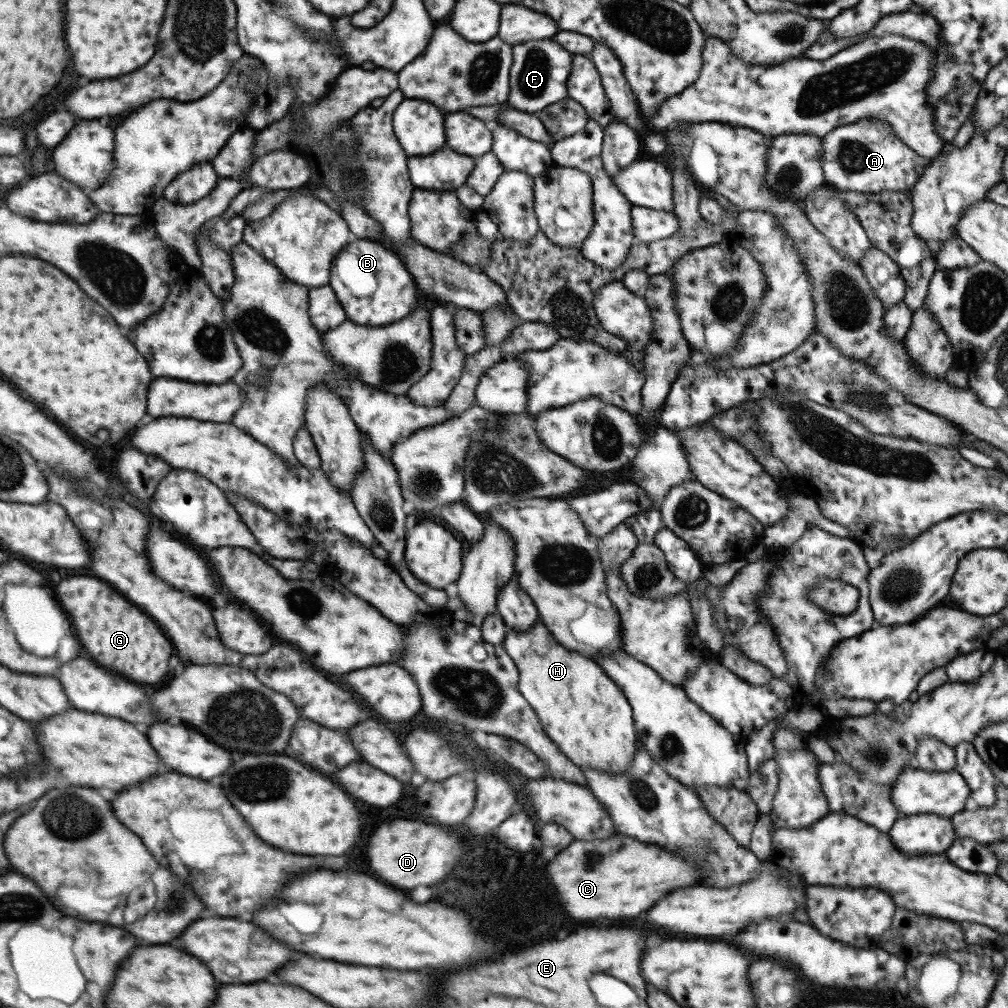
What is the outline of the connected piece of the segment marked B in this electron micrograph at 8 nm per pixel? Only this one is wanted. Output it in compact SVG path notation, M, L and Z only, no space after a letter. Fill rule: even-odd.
M352 237L331 261L328 285L345 311L347 321L363 326L385 326L405 318L417 306L416 284L401 259L372 239Z

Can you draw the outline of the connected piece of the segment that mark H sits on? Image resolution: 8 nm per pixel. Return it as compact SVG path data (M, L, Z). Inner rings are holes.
M536 620L527 630L507 628L502 647L518 670L518 691L534 710L543 732L551 738L561 754L565 754L577 768L592 768L617 774L630 766L637 749L630 704L615 682L595 662L559 645L551 633Z

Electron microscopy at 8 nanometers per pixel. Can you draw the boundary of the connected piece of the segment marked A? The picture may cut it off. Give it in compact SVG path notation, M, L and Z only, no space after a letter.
M867 118L838 126L820 137L821 170L824 183L840 191L878 193L881 191L906 191L931 164L905 146L886 122Z

